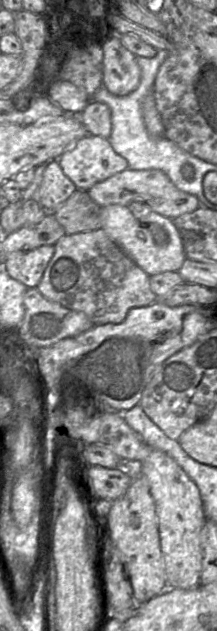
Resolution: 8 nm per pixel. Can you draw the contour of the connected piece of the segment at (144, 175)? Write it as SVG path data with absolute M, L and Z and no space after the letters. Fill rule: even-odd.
M127 168L96 183L87 192L91 199L101 207L111 204L129 205L132 202L139 201L147 204L153 211L170 219L193 212L201 206L195 195L178 189L169 177L159 169L132 170Z

